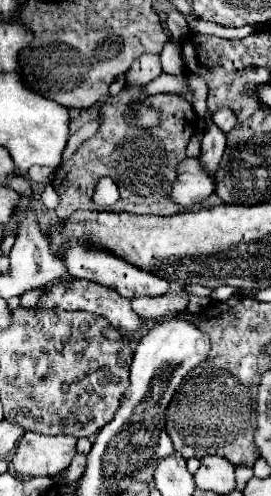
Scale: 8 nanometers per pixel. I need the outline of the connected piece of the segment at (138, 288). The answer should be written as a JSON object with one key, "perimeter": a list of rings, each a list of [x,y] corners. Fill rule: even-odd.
{"perimeter":[[[73,240],[65,244],[65,258],[63,262],[69,268],[69,274],[73,278],[83,278],[89,282],[99,282],[103,286],[115,286],[119,290],[119,294],[123,294],[123,298],[131,300],[131,298],[139,298],[139,296],[163,296],[169,290],[169,282],[163,278],[157,278],[155,274],[149,274],[145,270],[139,270],[127,262],[123,262],[121,258],[115,258],[109,252],[103,250],[95,250],[91,246],[87,246],[87,242],[83,240]]]}

